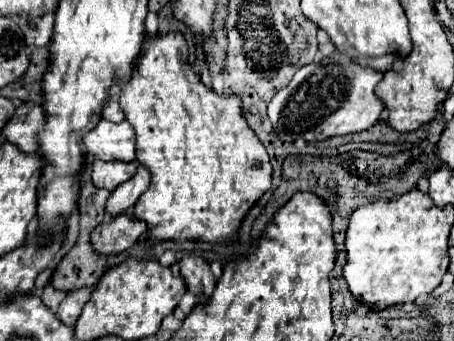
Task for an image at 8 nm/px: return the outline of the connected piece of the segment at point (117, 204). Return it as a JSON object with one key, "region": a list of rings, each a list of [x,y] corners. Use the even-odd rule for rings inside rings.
{"region":[[[138,166],[138,172],[134,178],[130,178],[128,182],[120,184],[108,198],[106,202],[106,212],[110,216],[118,216],[128,212],[136,200],[144,194],[144,190],[148,188],[148,174],[144,174],[144,168]]]}

